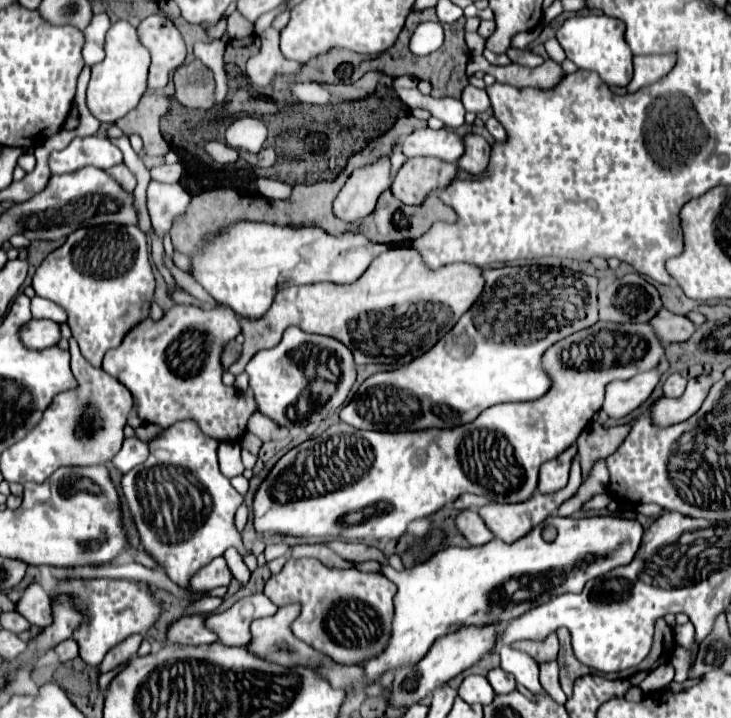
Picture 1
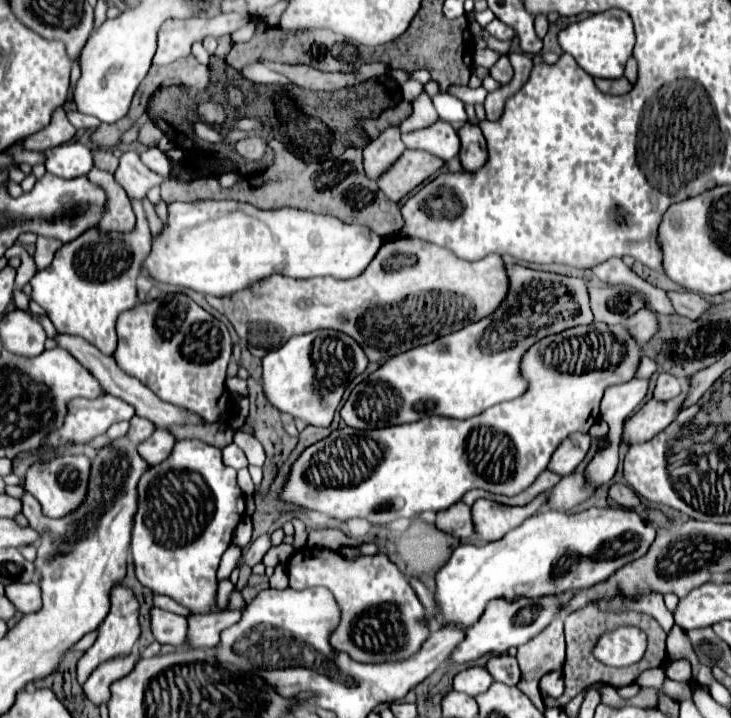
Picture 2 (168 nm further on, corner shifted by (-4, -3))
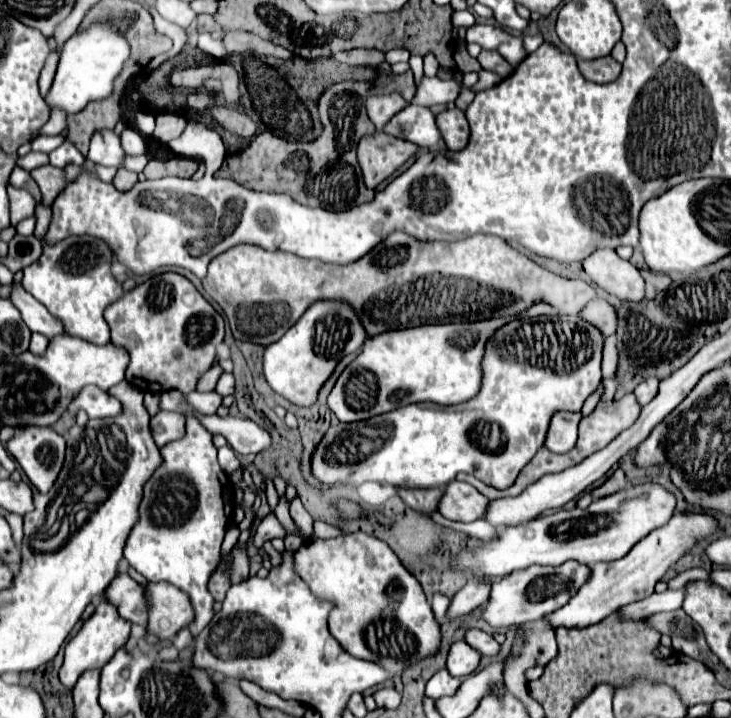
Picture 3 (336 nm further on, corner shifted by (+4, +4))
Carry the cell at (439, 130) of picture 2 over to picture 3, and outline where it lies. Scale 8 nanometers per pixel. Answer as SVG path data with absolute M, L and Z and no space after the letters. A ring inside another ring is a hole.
M407 105L395 113L383 131L419 147L431 147L441 139L441 133L435 125L435 115L431 109L419 105Z

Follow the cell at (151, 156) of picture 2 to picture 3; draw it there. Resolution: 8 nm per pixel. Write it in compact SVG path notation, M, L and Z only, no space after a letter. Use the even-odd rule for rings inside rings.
M127 127L123 133L121 133L121 147L125 149L125 153L129 155L143 155L145 153L145 143L143 143L143 137L139 135L139 131Z

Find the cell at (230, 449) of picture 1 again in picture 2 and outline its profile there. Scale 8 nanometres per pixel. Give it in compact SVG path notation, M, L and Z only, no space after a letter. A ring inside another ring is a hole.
M229 444L229 446L223 448L223 462L225 462L225 466L231 466L235 470L241 470L241 468L249 466L243 450L239 446L235 446L235 444Z

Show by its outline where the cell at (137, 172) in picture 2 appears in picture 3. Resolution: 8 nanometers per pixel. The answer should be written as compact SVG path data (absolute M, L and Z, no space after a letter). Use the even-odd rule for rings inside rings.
M113 129L97 131L91 137L89 153L87 153L89 161L99 163L99 165L107 165L107 167L121 167L123 155L125 155L125 151L119 143L119 135L115 135Z

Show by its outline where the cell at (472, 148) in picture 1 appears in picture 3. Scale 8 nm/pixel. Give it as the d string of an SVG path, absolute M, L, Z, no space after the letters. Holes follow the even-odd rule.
M447 109L443 113L435 115L437 127L441 131L443 141L451 151L461 151L467 145L469 139L469 123L465 119L465 113L459 109Z

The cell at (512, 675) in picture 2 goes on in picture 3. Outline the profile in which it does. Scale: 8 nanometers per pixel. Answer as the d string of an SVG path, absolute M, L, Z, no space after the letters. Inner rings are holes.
M475 627L467 629L465 641L467 641L473 649L477 649L481 655L497 657L497 653L499 653L499 643L497 643L489 633L485 633L485 631L481 631L481 629L475 629Z

